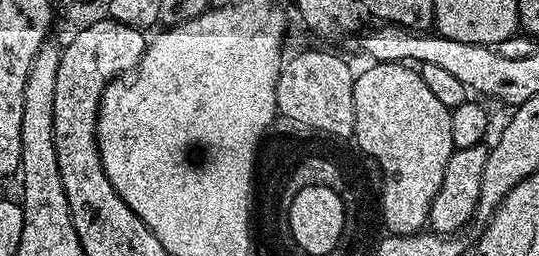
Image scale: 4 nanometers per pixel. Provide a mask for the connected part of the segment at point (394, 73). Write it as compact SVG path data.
M408 63L368 65L366 72L358 71L353 81L355 94L355 126L353 136L358 136L364 152L385 164L387 182L380 185L381 216L388 231L394 236L414 236L429 223L429 211L435 194L443 182L443 170L455 150L451 142L451 109L443 106L435 93L423 82L420 71Z

